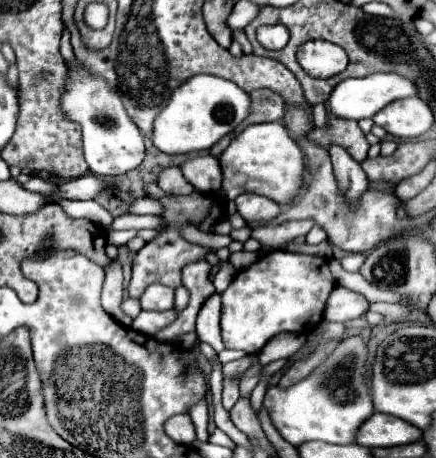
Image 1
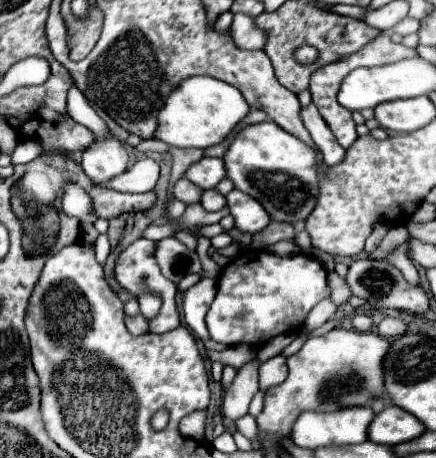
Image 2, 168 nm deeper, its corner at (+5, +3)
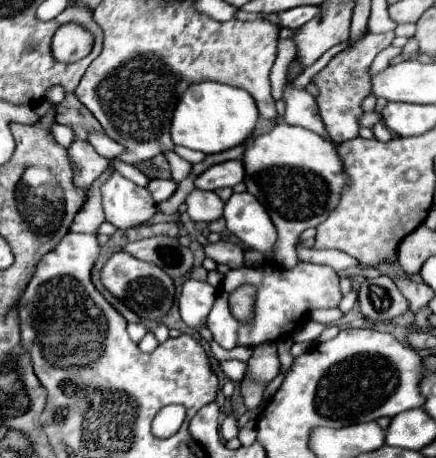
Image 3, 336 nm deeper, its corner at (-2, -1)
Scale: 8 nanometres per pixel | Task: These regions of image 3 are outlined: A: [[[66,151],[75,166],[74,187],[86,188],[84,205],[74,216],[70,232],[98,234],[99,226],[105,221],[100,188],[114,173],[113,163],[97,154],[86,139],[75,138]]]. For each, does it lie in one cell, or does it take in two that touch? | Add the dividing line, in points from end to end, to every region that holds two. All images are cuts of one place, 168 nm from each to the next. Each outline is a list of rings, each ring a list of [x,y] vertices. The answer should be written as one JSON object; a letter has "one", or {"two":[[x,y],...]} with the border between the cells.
{"A":{"two":[[109,162],[98,176],[87,188]]}}

